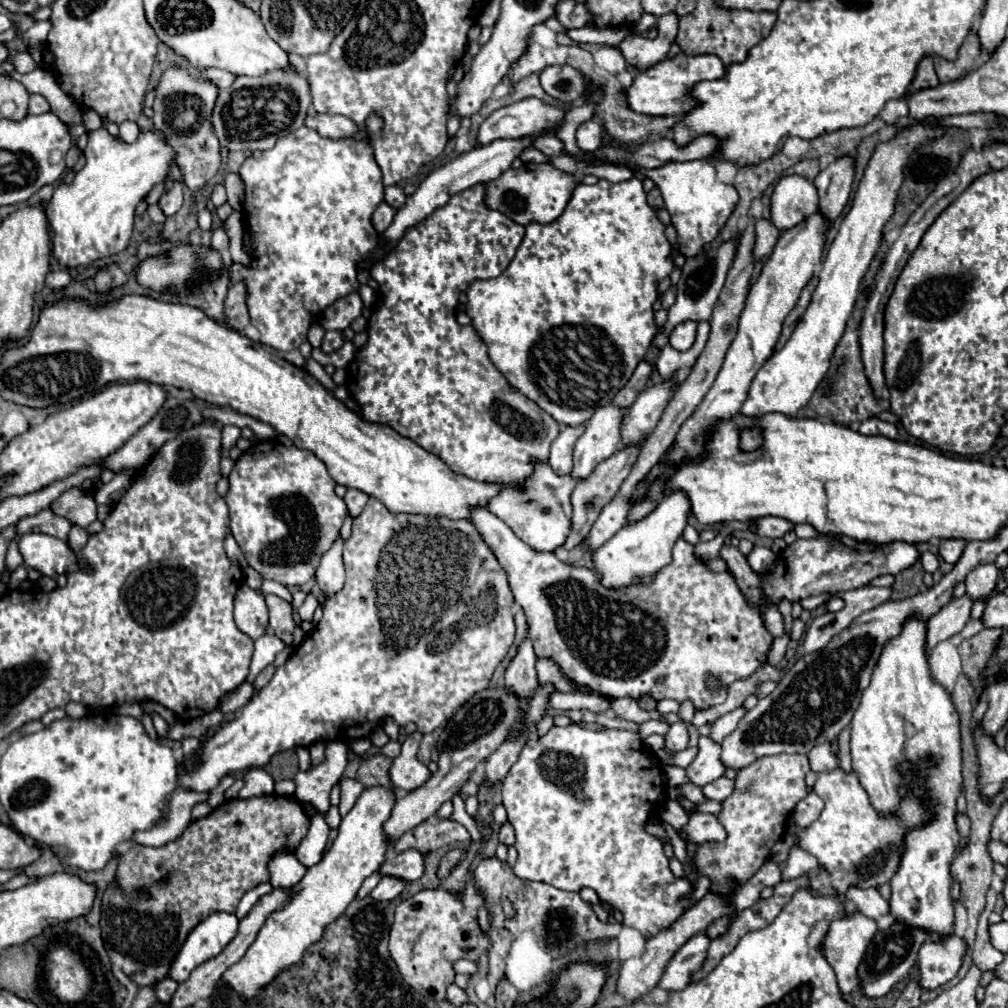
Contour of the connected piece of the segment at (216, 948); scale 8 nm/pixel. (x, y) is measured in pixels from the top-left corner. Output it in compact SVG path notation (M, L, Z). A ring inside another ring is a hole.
M212 913L208 919L198 923L188 935L182 951L176 955L170 977L178 983L186 981L188 975L208 959L214 959L222 949L236 937L238 917L232 913Z

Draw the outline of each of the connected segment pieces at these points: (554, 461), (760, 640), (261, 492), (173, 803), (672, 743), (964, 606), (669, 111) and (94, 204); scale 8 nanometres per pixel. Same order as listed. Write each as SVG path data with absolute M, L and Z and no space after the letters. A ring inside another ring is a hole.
M584 425L562 427L560 435L554 439L548 463L558 475L568 475L572 471L572 451L574 451L574 445L582 433L584 433Z
M472 507L468 521L482 535L484 543L492 549L508 575L512 595L528 617L530 639L534 641L536 655L552 659L570 679L592 687L608 699L640 699L650 695L656 701L674 699L682 703L690 699L696 709L708 709L726 701L726 689L730 683L750 677L766 663L766 653L774 637L766 631L758 607L744 597L736 579L728 571L712 573L702 561L698 561L694 557L694 547L684 539L676 541L672 563L658 571L648 585L608 589L600 583L600 575L594 569L568 565L554 553L532 551L532 547L516 539L512 529L486 507ZM706 675L718 675L724 689L716 693L708 691L704 683Z
M270 439L252 445L234 465L230 473L230 491L224 497L230 509L230 529L240 545L246 561L264 579L278 581L286 587L302 585L314 577L324 551L330 549L340 535L344 517L348 515L346 503L334 493L334 479L328 475L324 463L310 451L298 447L284 447Z
M178 787L166 807L166 817L158 825L154 825L150 831L138 831L134 835L134 841L140 845L162 847L164 843L178 839L190 823L190 809L196 803L208 801L208 797L210 793L198 793L186 787Z
M682 721L672 723L668 733L664 735L664 741L666 741L666 747L674 753L686 749L688 747L688 727Z
M964 593L958 599L950 599L936 615L928 619L928 653L936 643L962 631L962 627L970 619L972 605L974 601L968 599L968 595Z
M682 53L676 59L664 59L652 69L642 71L630 89L626 89L628 105L636 113L644 115L654 115L654 117L668 117L668 115L684 115L690 109L698 105L698 101L690 95L692 87L698 81L704 79L722 79L726 75L726 65L716 57L716 55L696 55L696 57L684 57ZM679 62L686 65L684 69L680 67Z
M104 127L88 133L84 155L86 165L70 183L60 181L54 187L54 197L46 207L48 225L52 229L52 255L66 269L94 265L128 247L136 205L156 183L168 177L170 161L176 157L174 149L158 131L140 133L138 141L128 145L122 139L114 139Z

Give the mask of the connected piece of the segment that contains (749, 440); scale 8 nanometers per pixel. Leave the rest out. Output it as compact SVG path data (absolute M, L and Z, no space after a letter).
M752 427L752 429L744 429L740 431L740 449L742 451L756 451L756 447L762 447L764 439L760 429Z

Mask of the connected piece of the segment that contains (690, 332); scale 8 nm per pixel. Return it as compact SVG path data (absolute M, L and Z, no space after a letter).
M684 321L672 331L670 345L678 351L688 351L694 339L696 339L696 321Z

